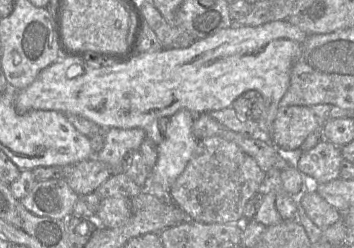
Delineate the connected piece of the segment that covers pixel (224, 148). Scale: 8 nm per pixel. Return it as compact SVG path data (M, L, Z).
M218 136L198 140L184 171L169 188L173 202L188 216L201 223L242 223L248 200L259 191L266 172L253 157L234 142Z

